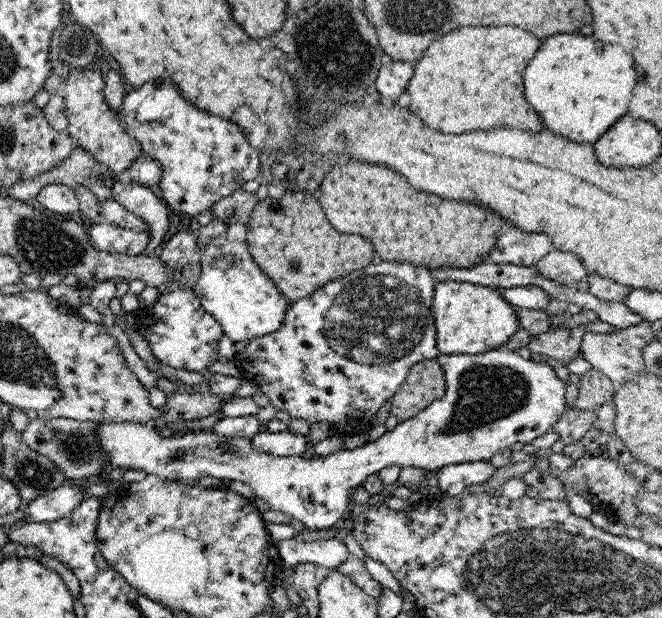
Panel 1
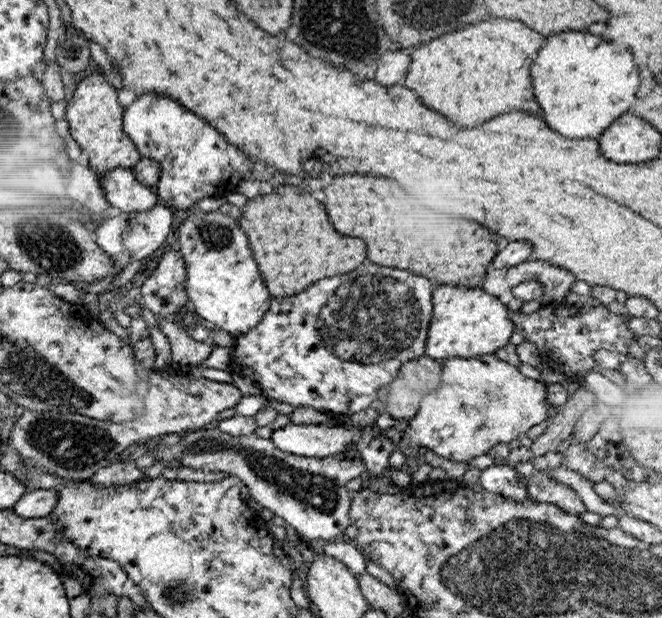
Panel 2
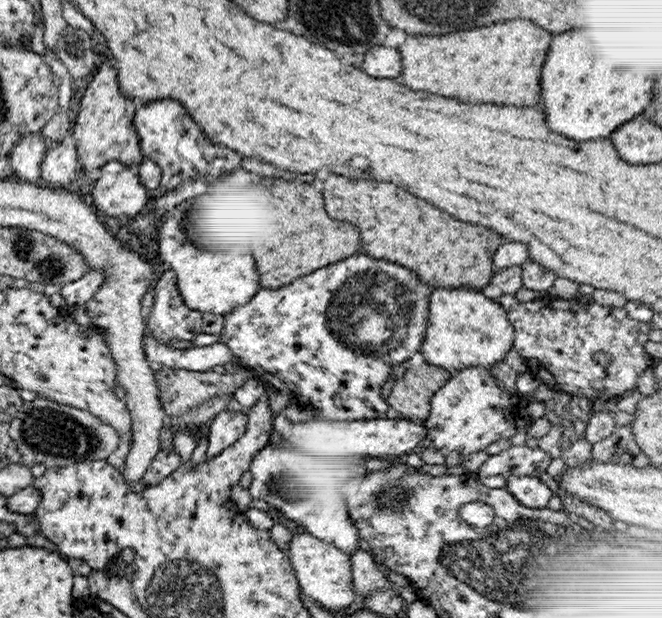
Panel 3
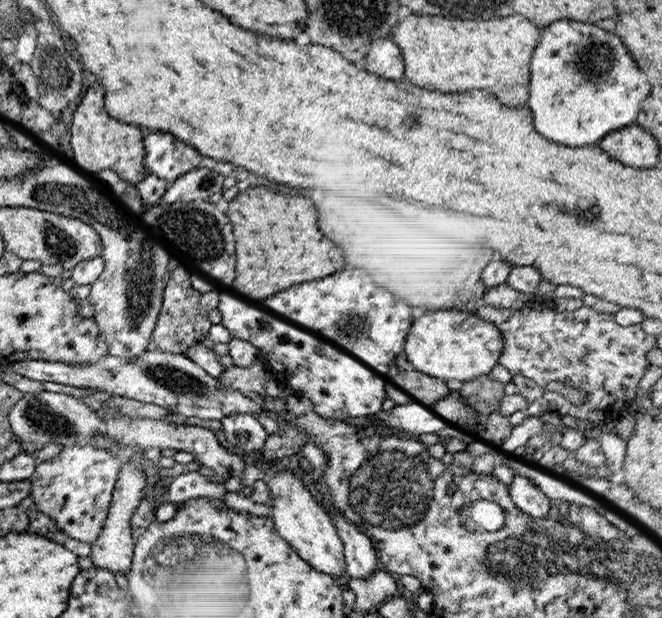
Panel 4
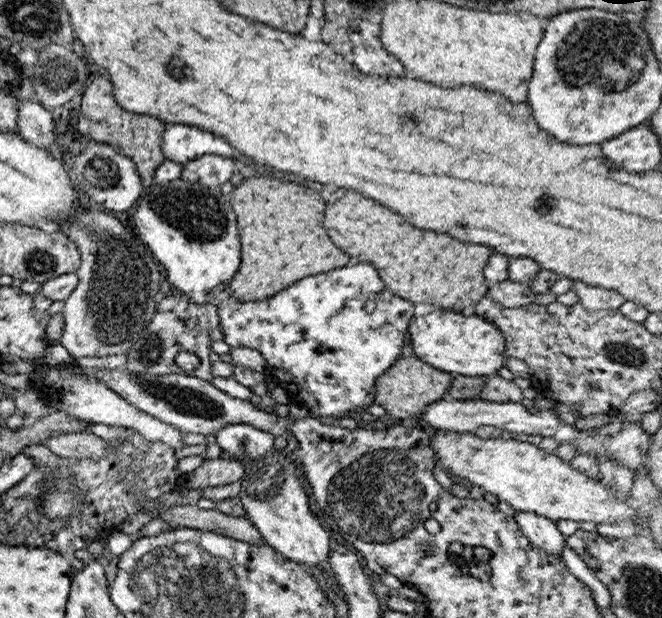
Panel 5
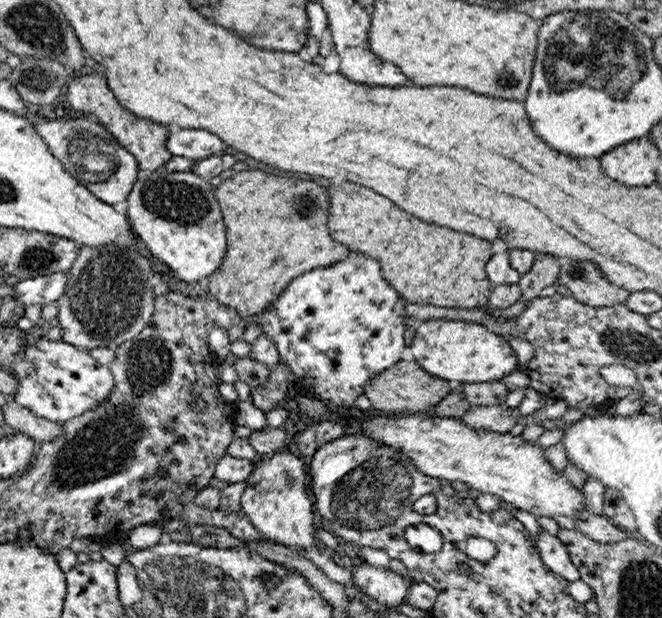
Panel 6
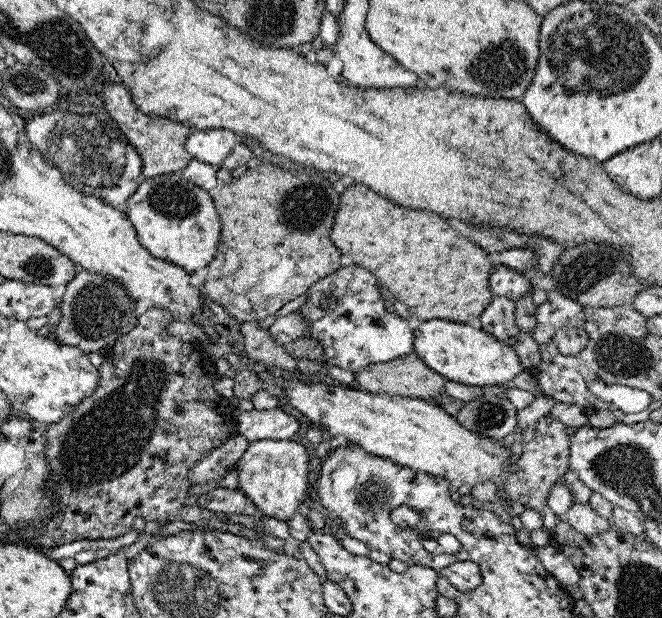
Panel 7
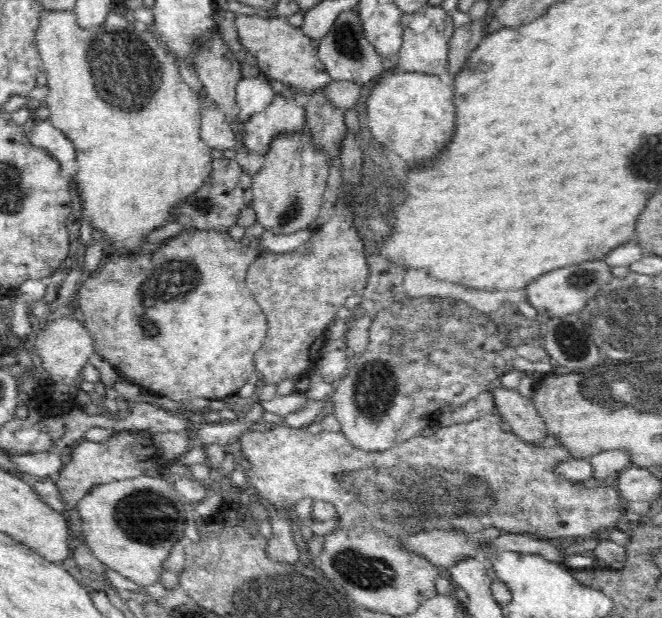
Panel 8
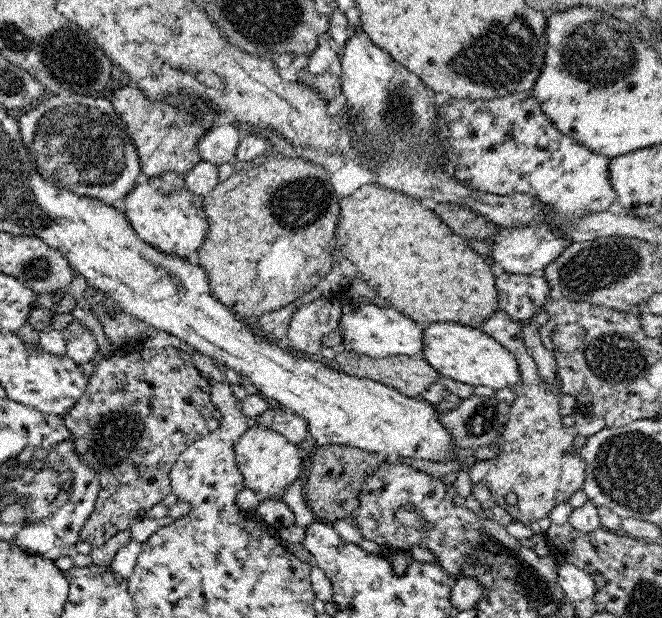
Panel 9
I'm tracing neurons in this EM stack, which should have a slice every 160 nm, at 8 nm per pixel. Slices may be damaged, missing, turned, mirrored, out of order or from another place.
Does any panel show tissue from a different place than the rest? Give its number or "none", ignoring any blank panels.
8

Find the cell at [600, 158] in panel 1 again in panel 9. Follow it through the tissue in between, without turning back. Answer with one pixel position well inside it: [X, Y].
[639, 179]

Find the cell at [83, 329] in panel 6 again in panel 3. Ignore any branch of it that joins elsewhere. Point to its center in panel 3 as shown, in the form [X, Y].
[114, 311]

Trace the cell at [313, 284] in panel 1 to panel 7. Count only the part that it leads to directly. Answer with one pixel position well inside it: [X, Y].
[275, 241]

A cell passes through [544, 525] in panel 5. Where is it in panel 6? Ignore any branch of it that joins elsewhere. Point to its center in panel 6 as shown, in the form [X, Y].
[553, 554]

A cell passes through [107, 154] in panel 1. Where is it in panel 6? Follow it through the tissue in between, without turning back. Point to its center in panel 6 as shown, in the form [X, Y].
[144, 138]

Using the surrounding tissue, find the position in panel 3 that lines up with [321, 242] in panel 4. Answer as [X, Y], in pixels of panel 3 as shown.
[330, 226]

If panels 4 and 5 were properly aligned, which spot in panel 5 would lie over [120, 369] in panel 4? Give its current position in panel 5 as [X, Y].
[111, 380]

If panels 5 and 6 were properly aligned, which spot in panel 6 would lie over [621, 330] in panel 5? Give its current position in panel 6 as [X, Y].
[625, 324]

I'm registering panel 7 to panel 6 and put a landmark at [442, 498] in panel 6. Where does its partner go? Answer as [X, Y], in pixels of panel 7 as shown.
[445, 503]

